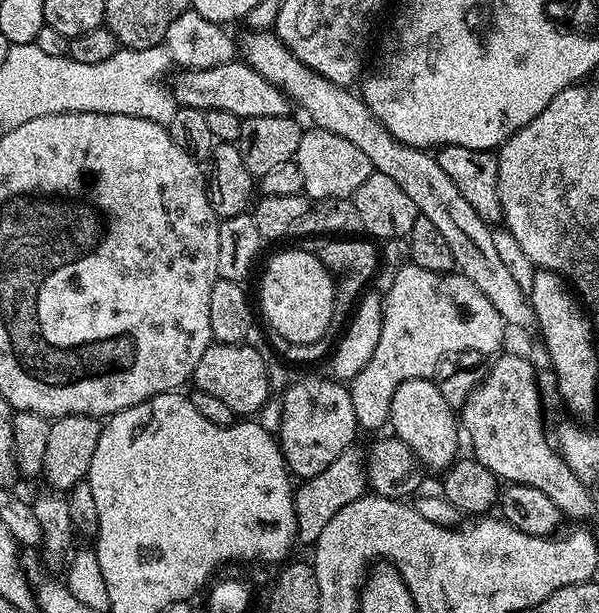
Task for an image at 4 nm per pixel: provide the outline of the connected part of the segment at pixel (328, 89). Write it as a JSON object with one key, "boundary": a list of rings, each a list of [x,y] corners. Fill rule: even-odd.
{"boundary":[[[250,29],[248,33],[239,42],[239,54],[243,61],[255,68],[259,76],[275,84],[275,88],[282,90],[296,105],[298,102],[302,112],[313,121],[310,123],[316,129],[335,132],[335,136],[351,140],[355,148],[367,152],[367,160],[371,160],[376,173],[395,180],[395,184],[399,184],[399,188],[403,188],[403,192],[411,196],[411,204],[415,204],[418,215],[431,220],[431,224],[439,228],[443,240],[447,240],[447,248],[451,248],[451,256],[455,256],[456,269],[467,276],[467,280],[471,280],[471,284],[475,284],[491,300],[491,304],[495,304],[495,310],[505,321],[506,327],[518,326],[521,330],[528,326],[536,327],[537,317],[528,300],[526,287],[520,286],[516,276],[509,271],[509,266],[489,231],[492,230],[490,223],[484,222],[479,212],[475,212],[475,208],[467,204],[463,192],[455,188],[455,180],[451,180],[451,176],[447,176],[447,172],[439,168],[439,160],[428,149],[408,146],[395,140],[395,136],[391,136],[391,132],[387,132],[387,128],[383,128],[380,120],[373,115],[360,93],[348,86],[329,82],[307,68],[307,64],[296,58],[272,29]]]}

